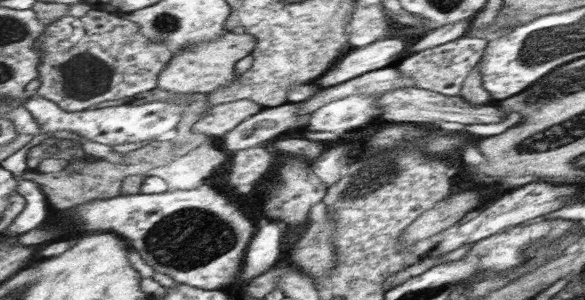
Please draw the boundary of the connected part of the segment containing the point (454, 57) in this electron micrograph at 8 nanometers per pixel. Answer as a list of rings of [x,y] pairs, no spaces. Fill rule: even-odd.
[[[462,37],[444,45],[409,55],[395,64],[404,79],[410,79],[414,87],[434,90],[446,95],[460,95],[462,86],[470,71],[481,61],[488,39]]]

